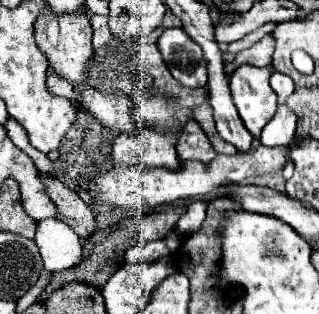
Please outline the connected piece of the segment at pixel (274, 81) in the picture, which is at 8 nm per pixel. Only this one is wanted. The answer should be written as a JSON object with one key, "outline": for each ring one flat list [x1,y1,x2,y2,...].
{"outline":[[275,71,275,75,271,75,271,87,277,93,277,107,283,107,285,97,293,93,293,81,287,75,279,75]]}

